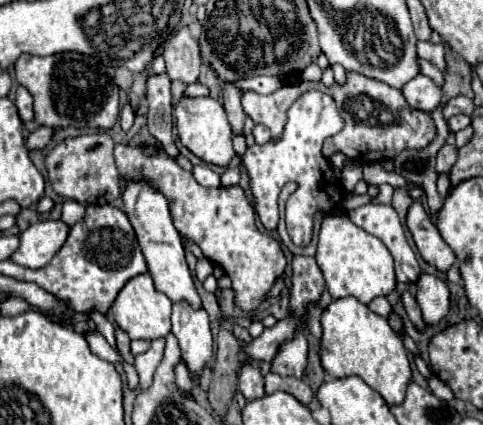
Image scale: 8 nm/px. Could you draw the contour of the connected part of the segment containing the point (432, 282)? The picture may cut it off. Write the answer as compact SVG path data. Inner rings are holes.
M422 274L416 284L418 284L416 302L422 310L422 318L428 326L434 326L450 312L448 286L444 280L440 280L432 274Z

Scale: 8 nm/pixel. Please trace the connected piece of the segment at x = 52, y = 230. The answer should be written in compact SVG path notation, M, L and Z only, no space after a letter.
M42 220L32 224L20 234L20 248L10 256L12 262L32 270L46 266L64 244L68 230L70 228L62 220Z

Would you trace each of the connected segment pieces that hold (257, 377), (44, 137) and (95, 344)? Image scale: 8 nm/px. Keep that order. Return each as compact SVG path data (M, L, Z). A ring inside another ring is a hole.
M244 364L238 376L238 390L244 394L246 400L256 400L264 396L264 378L258 368L252 364Z
M46 126L36 128L36 130L28 136L28 140L26 140L26 148L28 148L28 150L42 150L42 148L46 148L48 142L50 142L50 138L52 138L52 134L54 134L52 128L46 128Z
M100 332L88 334L88 336L86 336L86 342L88 342L90 350L92 350L96 356L100 356L102 360L108 360L108 362L122 362L120 354L116 354L116 352L108 346L106 338L104 338Z

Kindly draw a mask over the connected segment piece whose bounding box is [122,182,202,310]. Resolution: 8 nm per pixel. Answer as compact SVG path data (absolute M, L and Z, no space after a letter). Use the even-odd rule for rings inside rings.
M128 182L124 188L124 194L122 194L122 200L124 200L124 212L134 226L138 244L146 258L148 274L154 280L154 288L158 292L166 294L172 302L188 302L196 310L202 308L200 296L194 288L192 274L184 260L184 246L180 242L178 230L174 228L172 218L170 218L166 198L160 192L152 190L152 186L148 186L146 182Z

